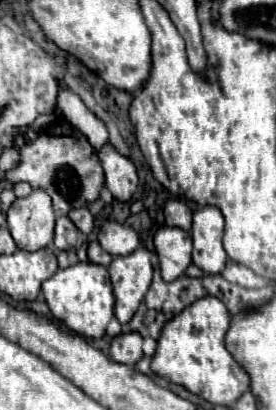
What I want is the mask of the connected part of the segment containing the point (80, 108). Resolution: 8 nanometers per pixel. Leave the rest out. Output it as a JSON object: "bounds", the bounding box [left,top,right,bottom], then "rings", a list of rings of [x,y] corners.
{"bounds":[57,85,109,151],"rings":[[[65,85],[59,87],[57,115],[61,115],[65,121],[77,127],[89,139],[95,151],[109,143],[109,131],[105,123],[83,103],[83,99],[71,87]]]}

